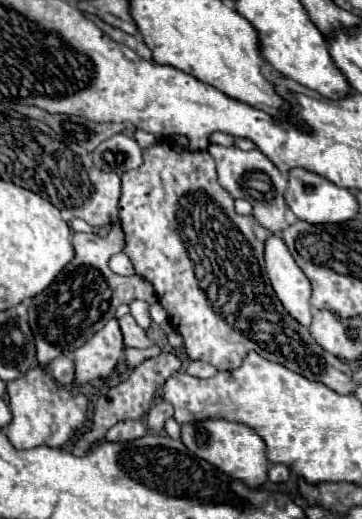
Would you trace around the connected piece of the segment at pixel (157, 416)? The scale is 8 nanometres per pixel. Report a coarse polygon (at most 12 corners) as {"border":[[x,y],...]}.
{"border":[[164,398],[146,414],[148,428],[160,432],[172,414],[172,404]]}

